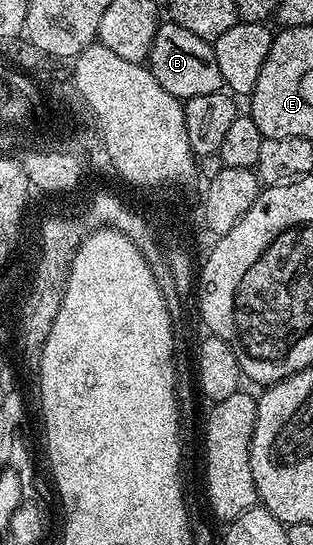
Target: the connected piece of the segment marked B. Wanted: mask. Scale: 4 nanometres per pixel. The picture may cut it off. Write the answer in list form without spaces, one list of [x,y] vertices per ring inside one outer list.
[[[171,20],[162,21],[158,25],[147,65],[155,80],[159,80],[159,84],[167,88],[171,96],[182,100],[220,94],[225,86],[223,72],[219,72],[219,63],[215,61],[212,41],[195,36],[195,32],[187,32],[187,28],[179,28],[179,24]]]

